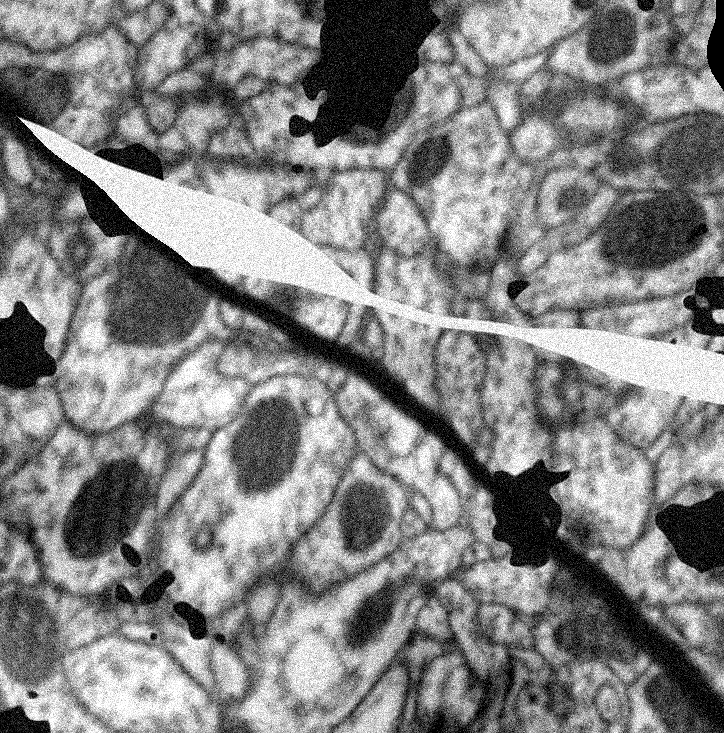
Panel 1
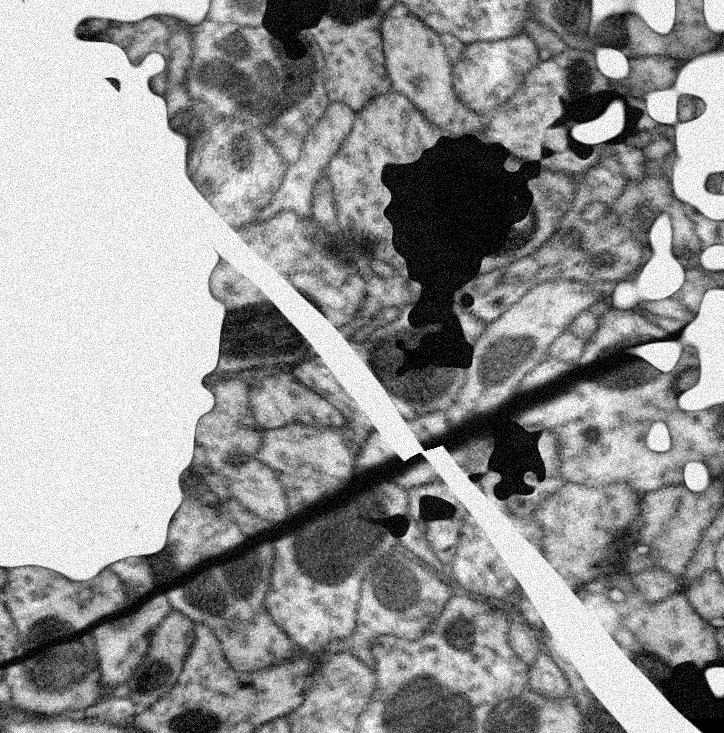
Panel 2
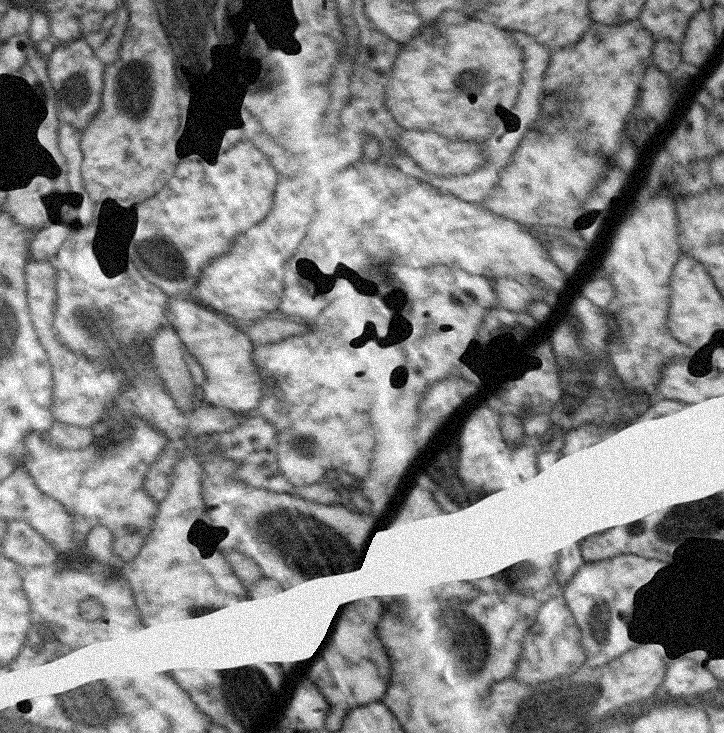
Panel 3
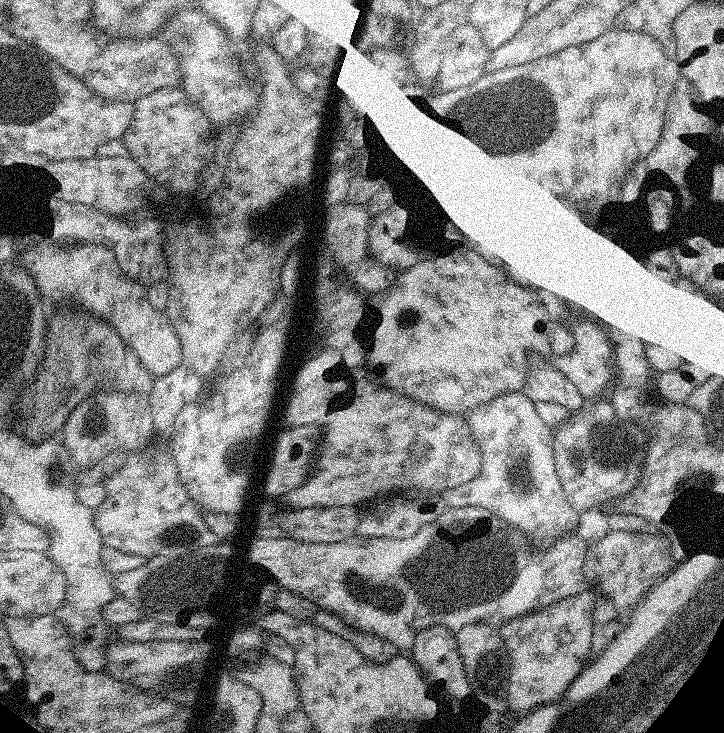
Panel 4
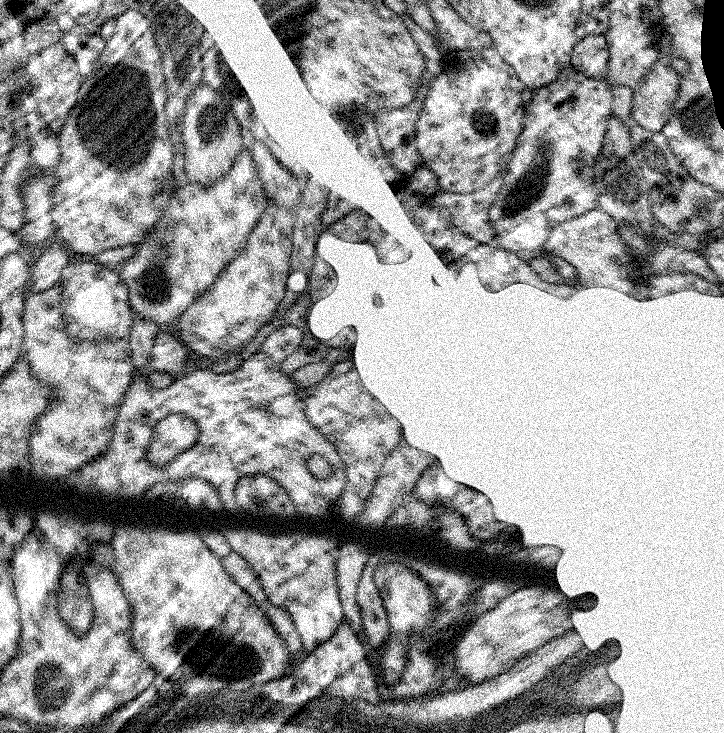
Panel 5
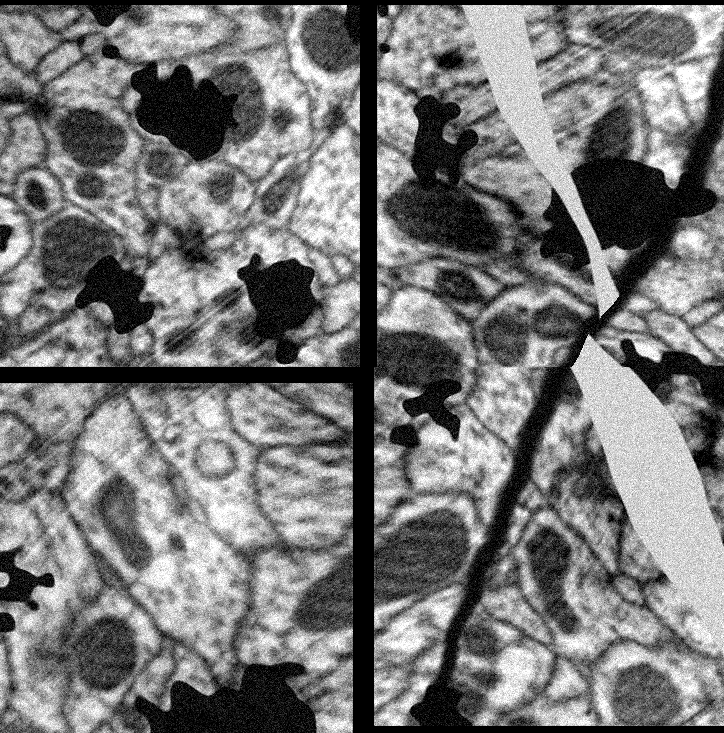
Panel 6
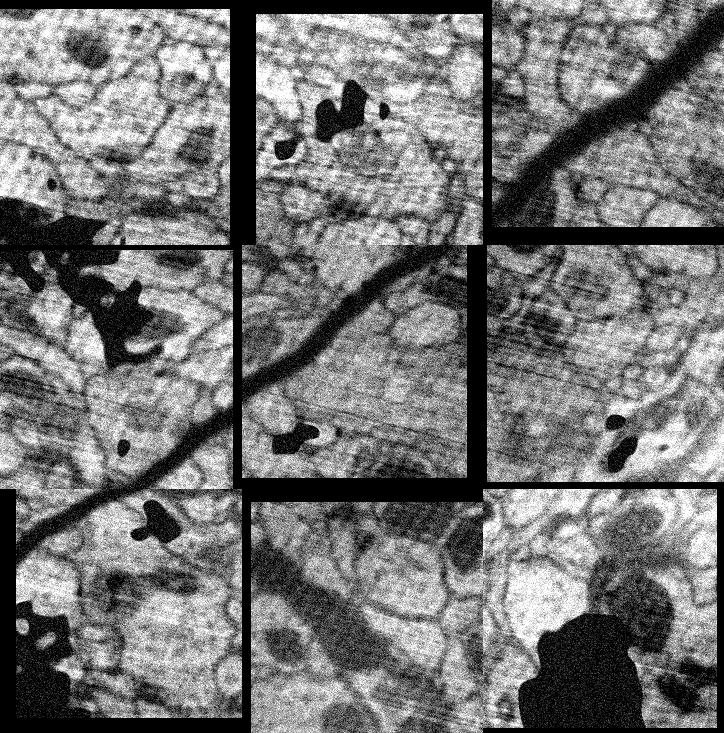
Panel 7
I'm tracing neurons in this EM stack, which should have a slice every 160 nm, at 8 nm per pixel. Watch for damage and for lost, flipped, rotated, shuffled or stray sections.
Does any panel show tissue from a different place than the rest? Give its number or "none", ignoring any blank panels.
7

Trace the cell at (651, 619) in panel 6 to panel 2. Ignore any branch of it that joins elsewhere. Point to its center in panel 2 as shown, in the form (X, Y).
(582, 524)

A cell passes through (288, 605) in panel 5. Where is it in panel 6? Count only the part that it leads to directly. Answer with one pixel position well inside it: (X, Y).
(122, 494)

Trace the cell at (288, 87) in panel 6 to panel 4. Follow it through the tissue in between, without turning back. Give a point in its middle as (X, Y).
(74, 356)

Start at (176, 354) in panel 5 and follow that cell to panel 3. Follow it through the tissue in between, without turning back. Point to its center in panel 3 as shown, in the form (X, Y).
(235, 384)

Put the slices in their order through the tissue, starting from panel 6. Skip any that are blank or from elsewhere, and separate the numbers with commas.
6, 2, 4, 1, 3, 5

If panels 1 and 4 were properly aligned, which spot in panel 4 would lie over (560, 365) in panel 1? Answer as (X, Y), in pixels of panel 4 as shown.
(165, 260)

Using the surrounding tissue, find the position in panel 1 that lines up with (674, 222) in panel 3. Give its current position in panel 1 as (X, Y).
(527, 660)

